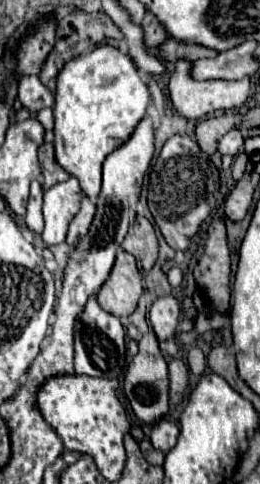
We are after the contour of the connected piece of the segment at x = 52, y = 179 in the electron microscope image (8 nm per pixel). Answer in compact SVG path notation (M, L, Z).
M44 143L40 147L44 151L44 159L42 159L42 177L44 177L44 191L54 187L60 181L66 181L70 175L56 163L54 159L54 147L50 143Z

